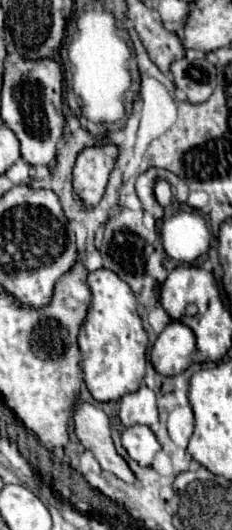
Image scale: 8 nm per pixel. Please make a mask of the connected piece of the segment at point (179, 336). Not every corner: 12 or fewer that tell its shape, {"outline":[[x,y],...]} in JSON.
{"outline":[[170,321],[150,361],[160,375],[178,375],[192,363],[194,333]]}

